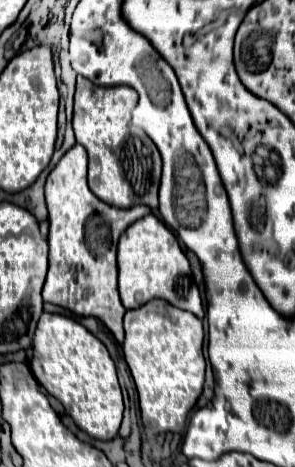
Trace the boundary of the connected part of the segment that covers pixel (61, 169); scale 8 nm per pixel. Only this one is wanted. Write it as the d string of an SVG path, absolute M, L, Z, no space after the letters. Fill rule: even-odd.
M73 145L49 173L45 183L49 209L49 273L43 301L61 305L75 315L99 319L123 343L125 307L117 291L117 243L121 233L137 219L151 213L145 205L115 209L99 201L87 187L87 151Z

